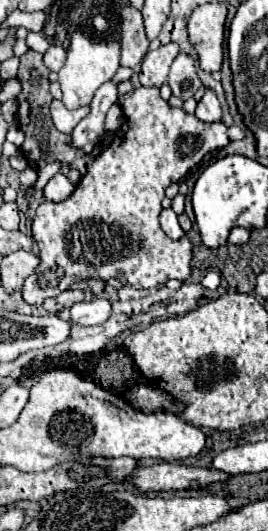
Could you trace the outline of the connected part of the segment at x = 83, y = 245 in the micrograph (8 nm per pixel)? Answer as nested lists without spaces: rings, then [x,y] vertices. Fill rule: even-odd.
[[[140,86],[132,94],[122,98],[124,124],[118,130],[114,142],[88,166],[88,174],[82,176],[76,190],[64,202],[44,202],[38,206],[32,222],[32,238],[40,248],[40,264],[30,274],[22,286],[22,298],[36,306],[42,304],[48,296],[58,296],[62,290],[68,290],[76,280],[110,280],[116,278],[132,288],[154,288],[164,286],[168,278],[180,282],[192,276],[192,244],[185,236],[180,240],[168,238],[160,224],[160,202],[164,190],[172,182],[180,182],[188,170],[192,170],[210,150],[224,148],[230,138],[226,134],[226,124],[220,122],[202,122],[196,114],[188,114],[182,108],[172,108],[168,100],[160,96],[156,86]]]

